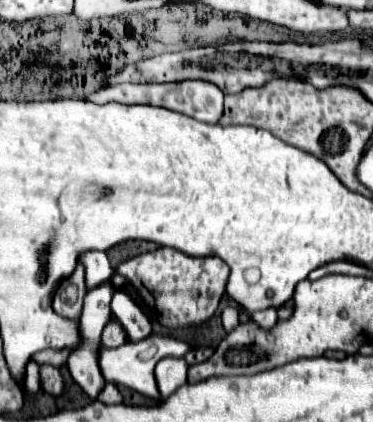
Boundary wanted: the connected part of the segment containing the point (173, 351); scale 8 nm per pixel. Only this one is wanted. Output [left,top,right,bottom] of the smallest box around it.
[98,334,190,400]

